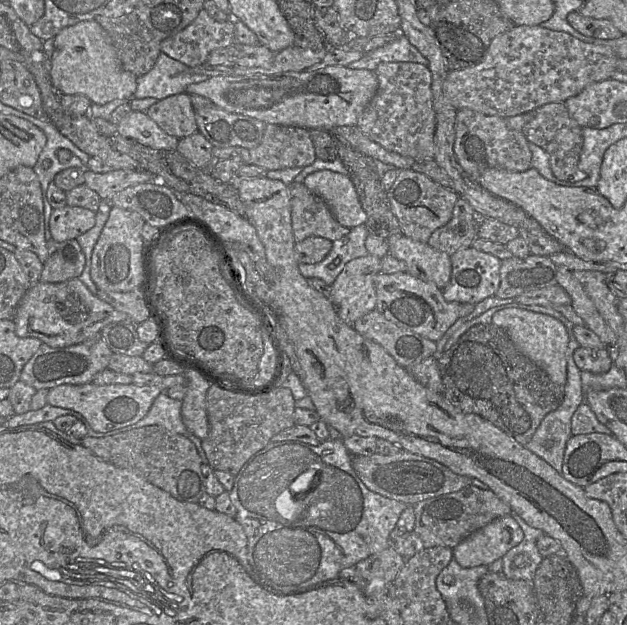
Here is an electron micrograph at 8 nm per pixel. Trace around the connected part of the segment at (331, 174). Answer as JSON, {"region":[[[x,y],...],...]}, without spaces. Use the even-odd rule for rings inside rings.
{"region":[[[324,169],[309,174],[303,183],[325,200],[342,226],[353,228],[366,223],[367,214],[348,175]]]}

